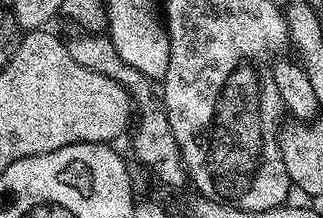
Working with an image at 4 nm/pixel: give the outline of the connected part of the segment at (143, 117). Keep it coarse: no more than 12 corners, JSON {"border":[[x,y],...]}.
{"border":[[109,36],[69,38],[72,59],[126,88],[134,157],[166,185],[187,184],[180,147],[151,82]]}

